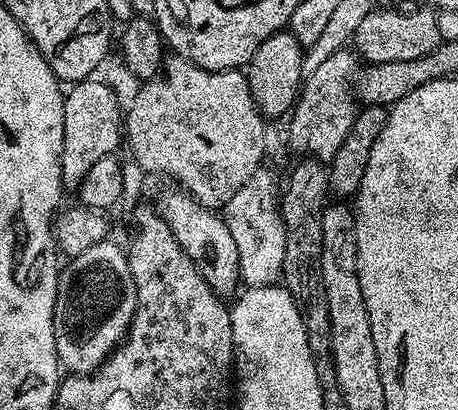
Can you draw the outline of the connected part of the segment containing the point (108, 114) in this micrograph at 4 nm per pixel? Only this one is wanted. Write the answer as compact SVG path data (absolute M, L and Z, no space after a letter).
M85 79L75 82L64 94L64 126L60 170L65 190L79 190L82 179L98 159L106 159L122 145L122 101L104 81Z

